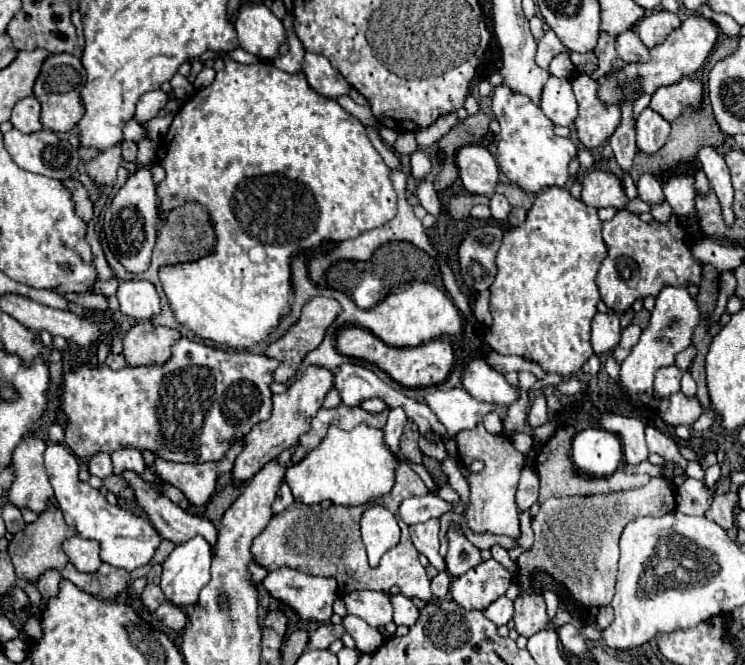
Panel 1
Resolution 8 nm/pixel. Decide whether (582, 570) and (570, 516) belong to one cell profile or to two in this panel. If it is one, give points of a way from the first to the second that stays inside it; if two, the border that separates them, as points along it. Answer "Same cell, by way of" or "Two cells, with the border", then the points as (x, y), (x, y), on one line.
Same cell, by way of (584, 543)

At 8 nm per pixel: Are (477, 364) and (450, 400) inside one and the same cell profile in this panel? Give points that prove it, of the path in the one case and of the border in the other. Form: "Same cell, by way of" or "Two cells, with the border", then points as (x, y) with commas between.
Two cells, with the border (462, 387), (474, 399), (478, 399), (481, 402), (496, 403), (500, 410)

